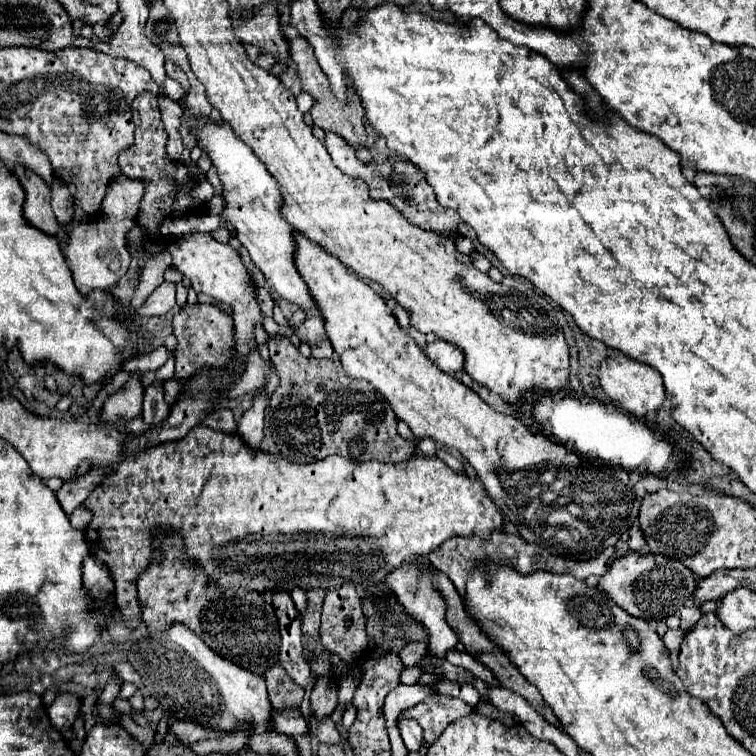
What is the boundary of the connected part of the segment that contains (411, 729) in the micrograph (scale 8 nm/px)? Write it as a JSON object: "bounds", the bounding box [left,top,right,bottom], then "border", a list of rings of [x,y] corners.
{"bounds":[398,718,422,752],"border":[[[400,718],[398,722],[398,728],[402,732],[402,740],[406,744],[406,748],[412,752],[412,750],[420,750],[422,746],[422,728],[416,720],[410,720],[410,718]]]}

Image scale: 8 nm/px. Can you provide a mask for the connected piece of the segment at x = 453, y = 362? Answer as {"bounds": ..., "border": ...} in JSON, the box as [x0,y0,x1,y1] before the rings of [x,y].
{"bounds":[428,340,464,374],"border":[[[436,340],[428,344],[428,358],[446,374],[454,374],[464,366],[464,352],[450,342]]]}

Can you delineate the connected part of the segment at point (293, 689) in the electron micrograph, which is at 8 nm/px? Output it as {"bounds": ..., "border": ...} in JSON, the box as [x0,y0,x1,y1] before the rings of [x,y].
{"bounds":[264,666,304,708],"border":[[[272,666],[272,670],[264,672],[264,680],[268,686],[268,696],[272,706],[286,708],[286,706],[300,706],[304,690],[288,678],[286,670],[282,666]]]}

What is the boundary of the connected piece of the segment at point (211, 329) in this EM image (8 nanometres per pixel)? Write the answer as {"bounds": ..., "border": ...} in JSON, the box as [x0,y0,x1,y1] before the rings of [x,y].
{"bounds":[172,306,236,382],"border":[[[184,306],[180,314],[172,320],[174,336],[178,340],[176,346],[176,372],[174,378],[178,382],[188,382],[196,372],[200,372],[204,366],[208,368],[224,368],[236,358],[234,355],[234,320],[218,306]]]}

